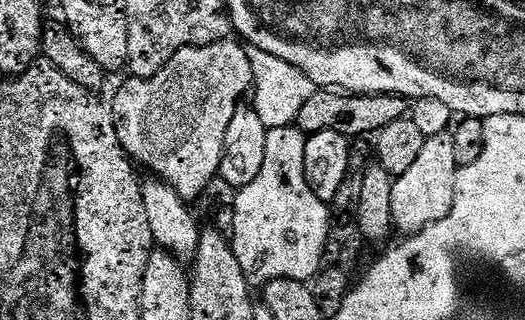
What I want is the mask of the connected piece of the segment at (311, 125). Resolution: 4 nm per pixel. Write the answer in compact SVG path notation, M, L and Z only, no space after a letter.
M318 90L305 102L302 110L298 110L294 124L305 134L334 130L349 138L368 138L390 126L390 122L405 119L409 112L409 101L403 96L370 96L343 90Z

